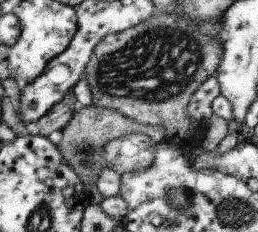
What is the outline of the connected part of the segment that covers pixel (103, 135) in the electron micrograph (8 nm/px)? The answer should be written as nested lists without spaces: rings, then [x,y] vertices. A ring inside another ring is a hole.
[[[95,105],[78,108],[75,116],[70,120],[70,124],[62,132],[63,138],[57,148],[83,184],[95,183],[102,170],[106,168],[103,147],[109,141],[133,133],[143,133],[155,143],[161,143],[167,137],[167,132],[162,126],[142,125],[128,119],[116,110]]]

